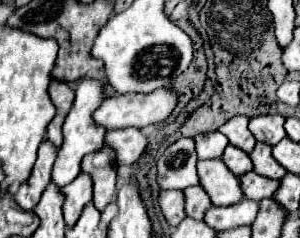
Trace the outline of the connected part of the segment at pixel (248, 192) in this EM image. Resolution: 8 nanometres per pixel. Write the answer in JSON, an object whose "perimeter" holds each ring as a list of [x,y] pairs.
{"perimeter":[[[253,171],[243,173],[239,177],[239,181],[241,181],[243,197],[251,199],[251,201],[261,201],[265,197],[271,197],[277,191],[277,185],[279,185],[279,181],[269,181],[267,177],[261,177]]]}

